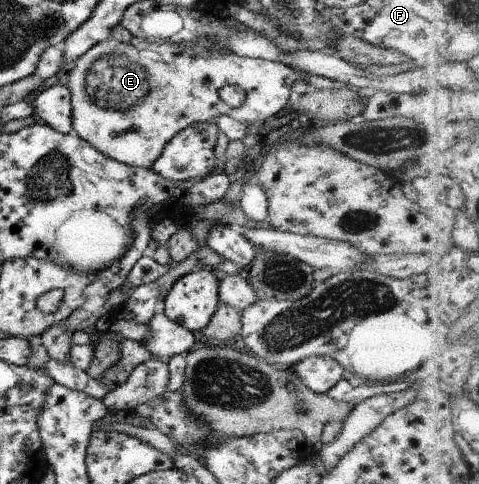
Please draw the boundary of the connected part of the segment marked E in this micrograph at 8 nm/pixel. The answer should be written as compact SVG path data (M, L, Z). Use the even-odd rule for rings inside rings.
M134 37L130 43L114 38L96 43L84 51L69 71L67 89L71 104L71 125L82 140L94 150L129 167L150 169L158 158L162 147L179 130L197 122L216 121L220 114L226 114L245 126L255 129L266 118L274 116L286 106L290 96L290 86L298 78L307 82L310 90L340 88L339 84L324 77L296 72L280 61L239 57L234 53L219 55L204 53L192 56L183 49L179 40L146 40ZM224 85L238 85L245 94L243 103L232 108L225 105L217 96L218 89Z

